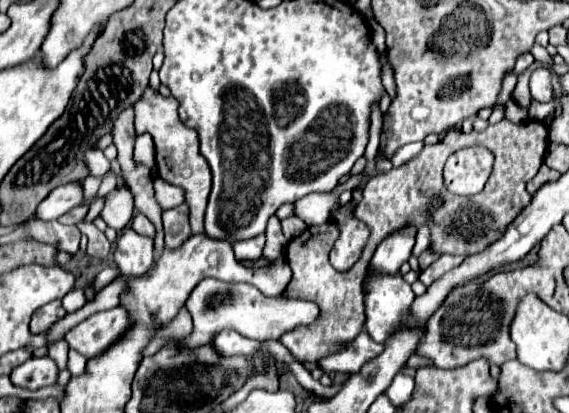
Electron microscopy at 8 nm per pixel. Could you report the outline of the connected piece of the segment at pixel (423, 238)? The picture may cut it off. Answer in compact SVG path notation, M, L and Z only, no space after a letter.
M422 227L418 233L416 233L416 245L414 245L412 250L412 255L414 257L419 257L422 251L426 251L430 245L430 231L426 227Z

